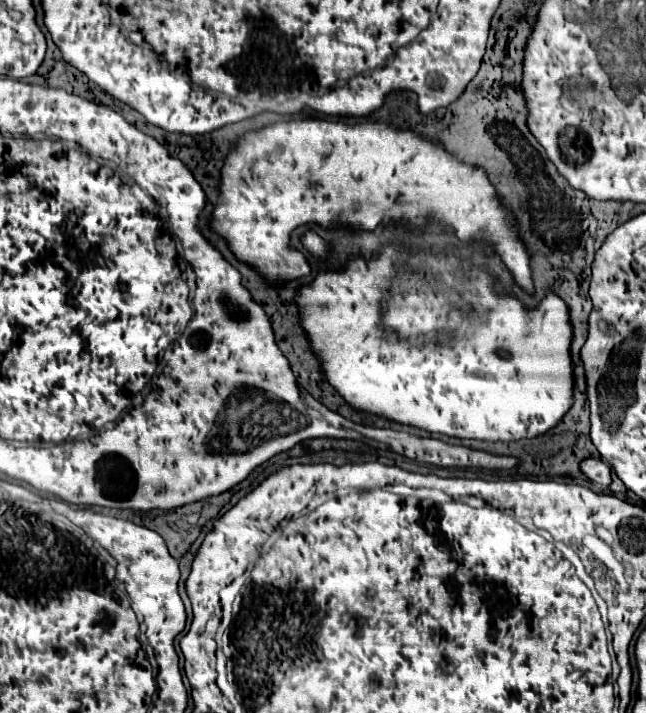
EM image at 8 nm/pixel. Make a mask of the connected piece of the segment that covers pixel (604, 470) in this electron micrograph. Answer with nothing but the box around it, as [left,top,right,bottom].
[579,459,611,487]

